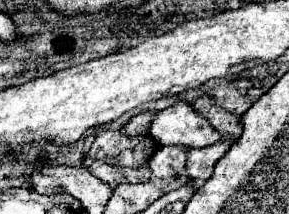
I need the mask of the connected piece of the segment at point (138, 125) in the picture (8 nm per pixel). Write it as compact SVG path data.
M140 113L128 125L122 127L122 133L124 135L138 135L138 133L142 133L142 131L148 129L148 125L152 123L152 119L154 119L152 113Z

